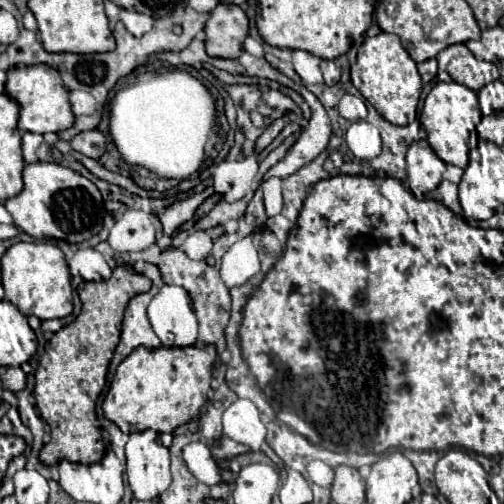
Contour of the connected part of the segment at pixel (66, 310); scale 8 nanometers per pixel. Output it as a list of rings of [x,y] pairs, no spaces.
[[[33,241],[14,243],[1,259],[2,285],[4,285],[4,299],[14,303],[26,317],[36,315],[38,319],[62,319],[72,313],[72,287],[70,287],[70,273],[66,265],[66,257],[62,249],[53,241]]]

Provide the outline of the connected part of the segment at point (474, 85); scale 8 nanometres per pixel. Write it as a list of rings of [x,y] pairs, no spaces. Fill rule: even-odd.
[[[450,45],[436,56],[439,71],[446,71],[456,83],[472,91],[498,79],[498,67],[476,59],[466,45]]]

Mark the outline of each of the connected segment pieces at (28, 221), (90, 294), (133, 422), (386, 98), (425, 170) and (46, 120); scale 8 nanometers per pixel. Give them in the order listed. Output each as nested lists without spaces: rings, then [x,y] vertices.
[[[28,163],[22,171],[24,189],[10,197],[4,205],[14,225],[36,239],[64,239],[80,243],[94,237],[102,229],[104,201],[98,187],[80,173],[58,163]]]
[[[120,265],[114,269],[112,277],[106,281],[98,281],[98,283],[88,283],[84,281],[78,287],[78,295],[82,299],[82,311],[80,315],[74,319],[72,325],[60,329],[58,333],[54,333],[54,337],[50,339],[50,343],[46,345],[46,351],[40,359],[40,365],[36,369],[36,385],[34,385],[34,399],[36,399],[36,407],[42,415],[42,419],[50,425],[50,443],[44,445],[44,449],[40,451],[40,461],[46,465],[54,465],[62,459],[66,461],[74,461],[74,463],[96,463],[100,461],[100,457],[106,453],[106,445],[102,441],[102,433],[100,429],[94,425],[96,421],[96,399],[102,393],[104,385],[106,385],[106,373],[108,373],[108,363],[114,355],[114,349],[118,345],[120,339],[120,325],[122,325],[122,315],[124,309],[128,305],[128,301],[150,289],[150,279],[136,273],[132,267],[128,265]]]
[[[206,345],[204,349],[198,347],[158,347],[158,349],[146,349],[136,347],[116,369],[114,379],[110,383],[110,389],[104,397],[102,409],[104,417],[120,427],[122,433],[138,433],[152,429],[156,433],[174,433],[178,427],[190,423],[194,417],[200,415],[202,405],[208,401],[208,389],[212,381],[212,369],[214,369],[216,349],[212,345]]]
[[[392,33],[368,37],[358,49],[358,61],[352,65],[352,83],[386,121],[392,121],[392,125],[408,125],[416,119],[422,79],[418,75],[416,63],[402,47],[400,37]]]
[[[426,139],[414,141],[406,153],[408,187],[418,199],[434,191],[446,173],[446,163],[432,151]]]
[[[34,65],[26,69],[10,69],[6,81],[6,95],[16,99],[20,105],[18,129],[30,133],[48,133],[48,131],[64,131],[72,127],[74,113],[68,101],[68,89],[60,79],[60,73],[48,65]]]

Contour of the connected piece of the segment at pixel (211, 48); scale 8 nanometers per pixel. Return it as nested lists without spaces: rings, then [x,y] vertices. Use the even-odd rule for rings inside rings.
[[[224,5],[210,13],[204,27],[206,31],[206,53],[222,59],[238,59],[242,43],[248,35],[248,17],[238,5]]]

